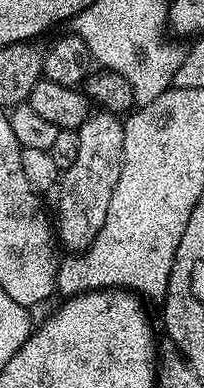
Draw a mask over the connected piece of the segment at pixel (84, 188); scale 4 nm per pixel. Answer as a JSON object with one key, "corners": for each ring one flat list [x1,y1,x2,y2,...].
{"corners":[[96,110,88,115,87,120,79,126,79,144,77,157,71,168,62,172,61,182,57,187,59,199,59,223,57,219,57,239,60,244,68,247,68,252,82,253,93,245,97,233,101,233,101,225,105,225,105,213,109,213,109,200,113,198,113,189,117,189,117,177,121,177,123,164,123,119,112,115,109,111]]}

